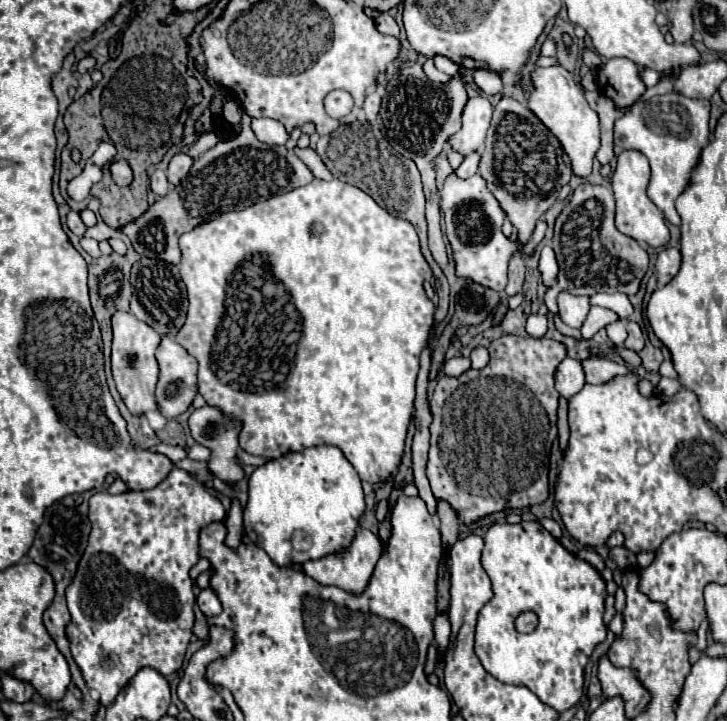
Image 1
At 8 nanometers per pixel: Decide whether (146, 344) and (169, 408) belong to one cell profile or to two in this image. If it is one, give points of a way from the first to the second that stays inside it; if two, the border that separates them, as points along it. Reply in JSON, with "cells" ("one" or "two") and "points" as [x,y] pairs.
{"cells":"two","points":[[158,410],[157,402],[155,401],[155,391],[159,366],[155,357],[155,351],[161,342],[161,336]]}

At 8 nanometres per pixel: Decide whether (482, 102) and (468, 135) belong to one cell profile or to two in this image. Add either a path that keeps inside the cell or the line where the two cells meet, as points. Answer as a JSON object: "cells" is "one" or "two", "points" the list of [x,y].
{"cells":"one","points":[[476,119]]}

